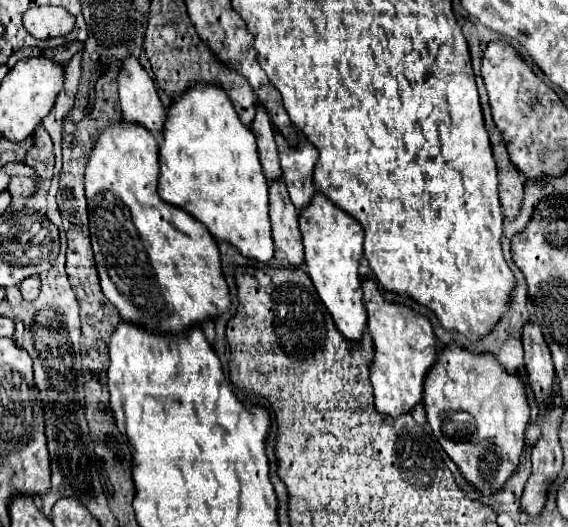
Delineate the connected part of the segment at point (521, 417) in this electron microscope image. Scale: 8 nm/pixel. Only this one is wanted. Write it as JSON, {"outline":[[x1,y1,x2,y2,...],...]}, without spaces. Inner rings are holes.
{"outline":[[448,343,436,355,428,379,424,379,424,407,432,433,458,465,468,483,476,487,480,495,496,493,520,463,524,449,524,431,530,421,530,405,526,397,526,385,518,373,508,373,494,353,472,353,460,343]]}

